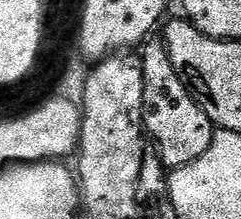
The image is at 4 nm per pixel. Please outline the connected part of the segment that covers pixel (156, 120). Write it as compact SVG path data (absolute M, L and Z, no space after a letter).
M147 41L141 47L140 57L143 68L142 125L149 141L150 138L154 141L154 146L158 149L157 157L163 165L170 170L178 170L204 156L208 144L212 144L215 124L208 120L204 108L196 104L180 76L176 76L176 68L172 68L165 41Z

